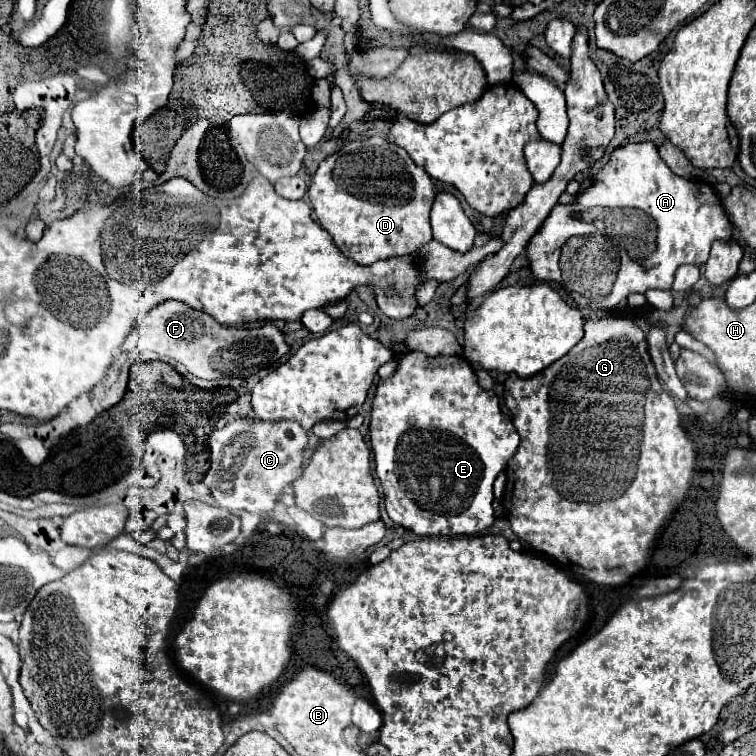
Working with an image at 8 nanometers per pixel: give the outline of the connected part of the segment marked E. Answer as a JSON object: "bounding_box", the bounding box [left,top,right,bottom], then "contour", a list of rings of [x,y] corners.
{"bounding_box":[369,350,519,536],"contour":[[[409,350],[403,354],[397,354],[397,370],[393,376],[389,376],[387,380],[379,380],[375,396],[373,396],[373,404],[371,404],[371,424],[369,424],[369,432],[371,432],[371,448],[373,448],[373,462],[375,462],[375,474],[381,482],[383,488],[383,498],[385,498],[385,508],[389,518],[411,530],[417,536],[471,536],[471,534],[481,534],[483,530],[487,530],[493,524],[493,482],[497,478],[497,474],[501,470],[505,470],[509,458],[513,458],[513,454],[517,452],[519,446],[519,434],[511,422],[511,418],[501,412],[499,406],[499,398],[493,394],[493,390],[485,390],[479,386],[479,380],[473,372],[473,368],[469,366],[469,362],[463,356],[427,356],[425,352],[419,350]]]}

